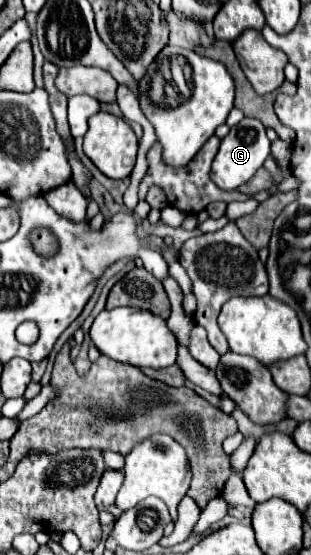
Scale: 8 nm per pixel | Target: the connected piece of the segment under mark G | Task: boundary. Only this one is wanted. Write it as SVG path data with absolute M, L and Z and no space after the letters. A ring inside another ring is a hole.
M242 118L236 126L232 126L230 134L222 140L220 150L212 162L210 178L222 190L236 190L238 186L246 184L258 168L262 168L264 160L270 156L270 140L266 136L266 128L256 118Z

